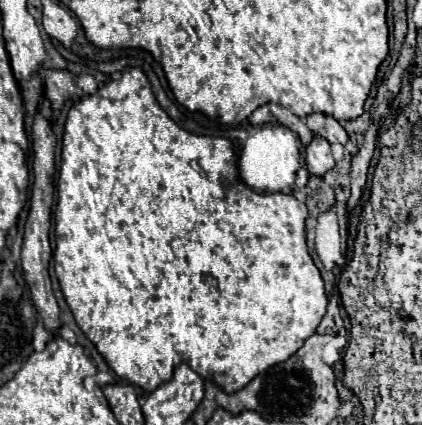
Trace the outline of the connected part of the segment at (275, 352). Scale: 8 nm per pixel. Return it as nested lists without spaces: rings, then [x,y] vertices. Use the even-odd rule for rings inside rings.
[[[126,67],[120,79],[106,83],[94,95],[86,95],[72,105],[64,127],[62,165],[56,190],[54,271],[60,281],[64,299],[72,309],[78,327],[96,345],[110,369],[114,369],[118,377],[142,387],[144,391],[154,391],[164,381],[170,381],[174,367],[188,363],[200,377],[222,385],[226,393],[234,393],[252,381],[258,373],[264,373],[268,367],[286,361],[292,353],[296,353],[316,331],[320,319],[326,313],[328,297],[324,291],[324,281],[306,247],[306,205],[298,203],[298,199],[292,195],[254,193],[246,189],[236,177],[236,153],[232,143],[224,137],[194,135],[176,125],[156,103],[148,77],[140,67]]]

